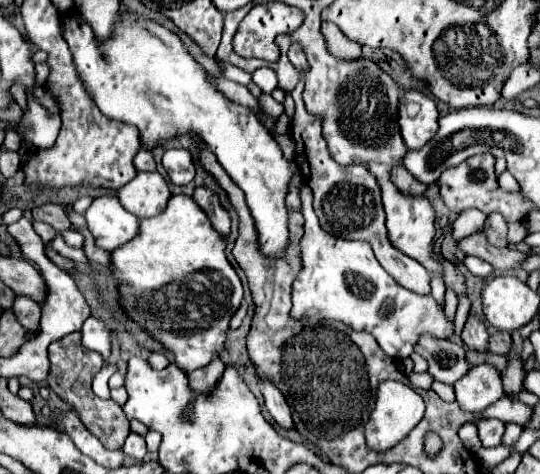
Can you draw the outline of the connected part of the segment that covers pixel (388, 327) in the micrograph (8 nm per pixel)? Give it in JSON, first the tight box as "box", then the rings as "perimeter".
{"box":[291,182,453,360],"perimeter":[[[305,182],[299,184],[299,196],[305,216],[305,236],[301,240],[303,272],[299,272],[293,282],[291,318],[315,324],[321,320],[337,320],[357,332],[369,332],[381,350],[395,360],[411,356],[423,334],[431,334],[433,338],[453,336],[453,324],[447,324],[433,296],[415,296],[415,292],[407,292],[407,288],[395,284],[395,280],[379,268],[367,242],[339,240],[327,234],[313,212],[311,188],[307,188]]]}

